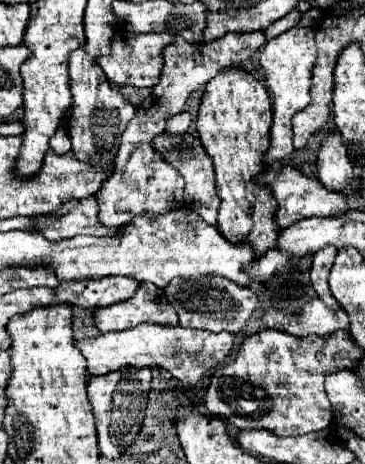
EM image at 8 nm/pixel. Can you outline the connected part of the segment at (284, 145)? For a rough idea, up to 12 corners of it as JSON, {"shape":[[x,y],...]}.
{"shape":[[295,26],[259,56],[273,98],[267,162],[293,152],[309,102],[315,28]]}

